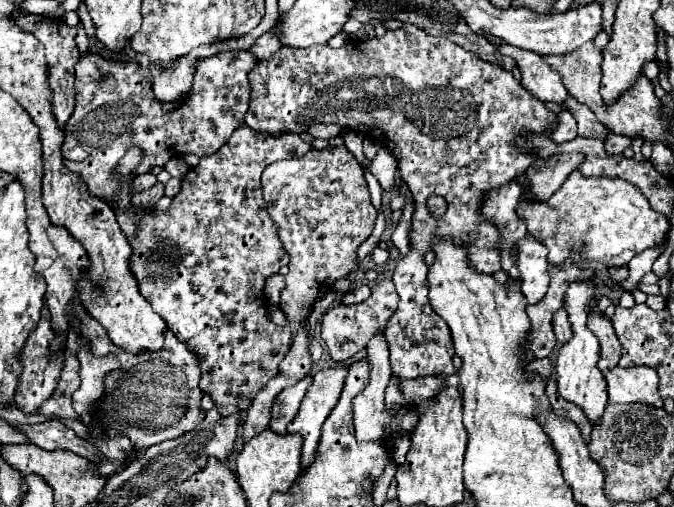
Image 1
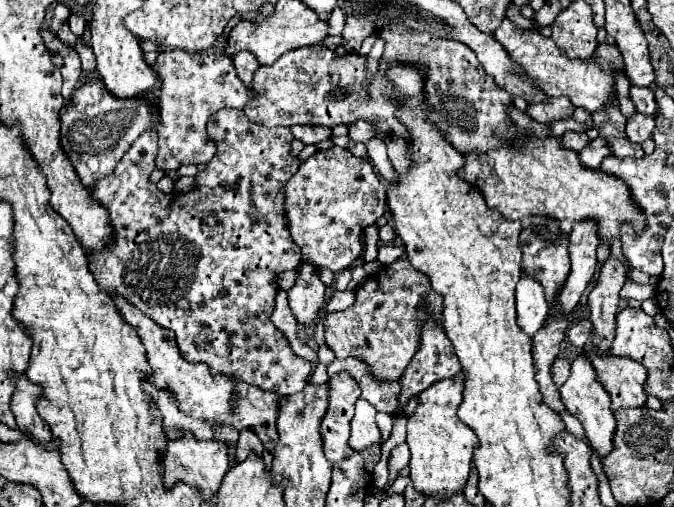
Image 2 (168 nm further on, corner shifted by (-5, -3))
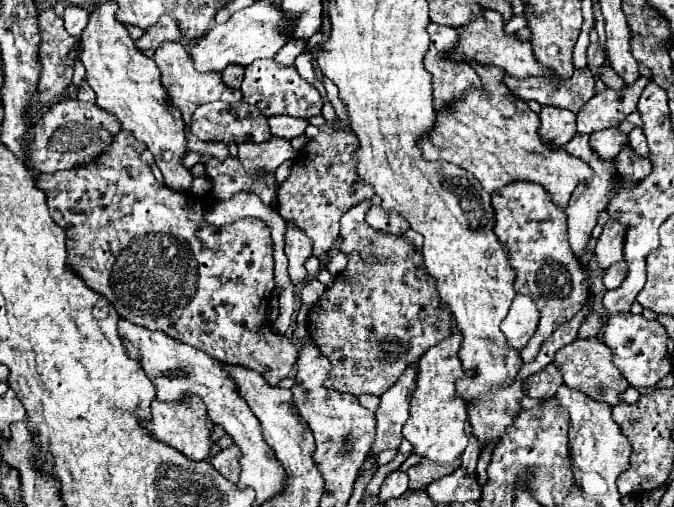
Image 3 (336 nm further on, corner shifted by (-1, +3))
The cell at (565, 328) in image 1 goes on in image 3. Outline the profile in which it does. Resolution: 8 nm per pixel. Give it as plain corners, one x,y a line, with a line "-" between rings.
590,313
590,315
584,319
584,323
580,325
578,337
580,337
580,339
596,337
596,335
600,333
602,325
604,325
604,319
602,319
602,315
600,315
600,313

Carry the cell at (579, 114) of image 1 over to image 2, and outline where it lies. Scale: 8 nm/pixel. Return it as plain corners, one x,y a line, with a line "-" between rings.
610,101
606,109
592,114
595,128
598,128
600,137
608,143
608,149
616,157
644,157
640,145
630,143
626,137
626,117
622,115
618,102

